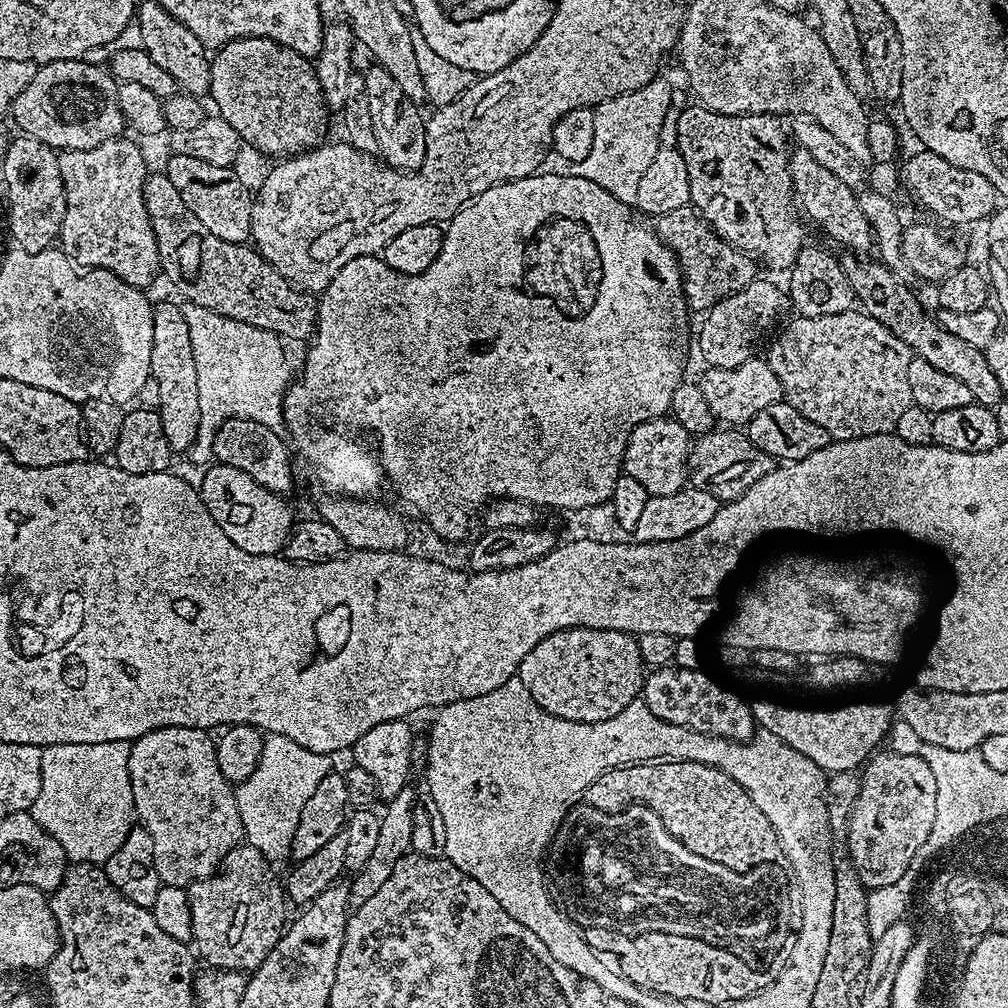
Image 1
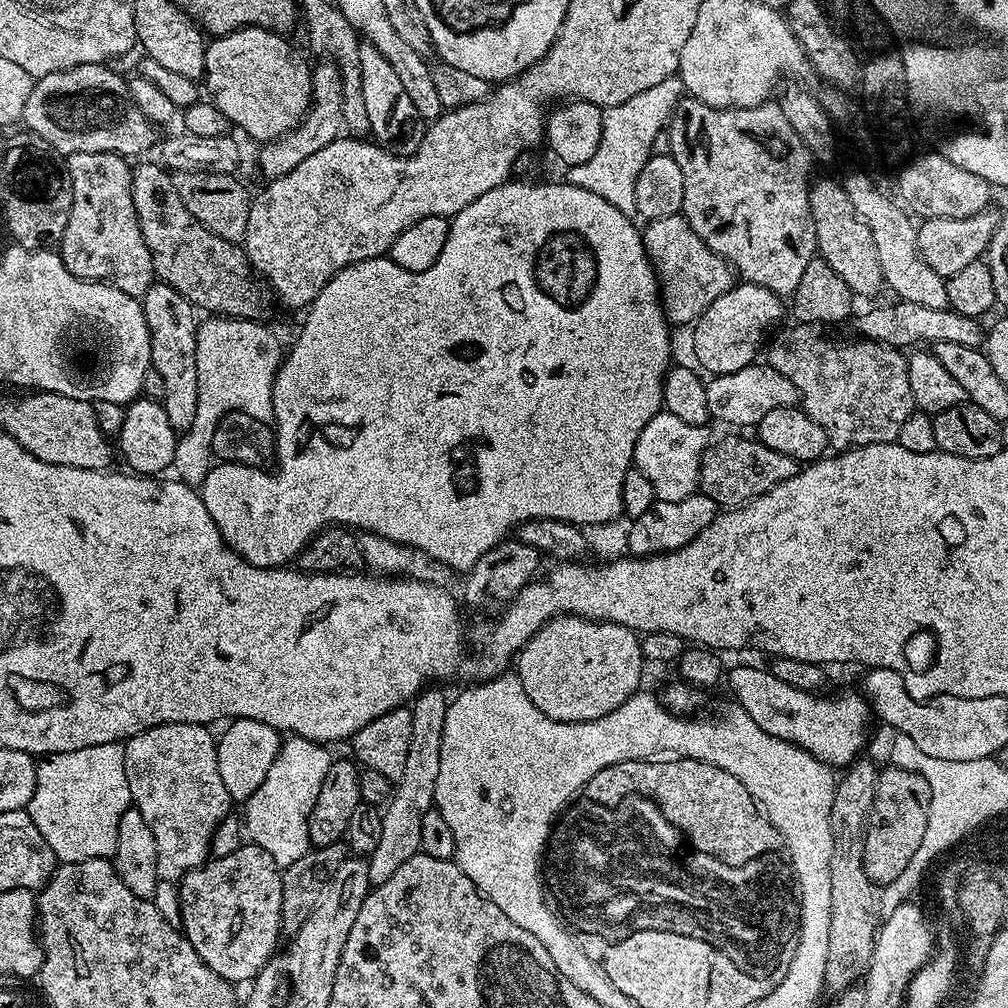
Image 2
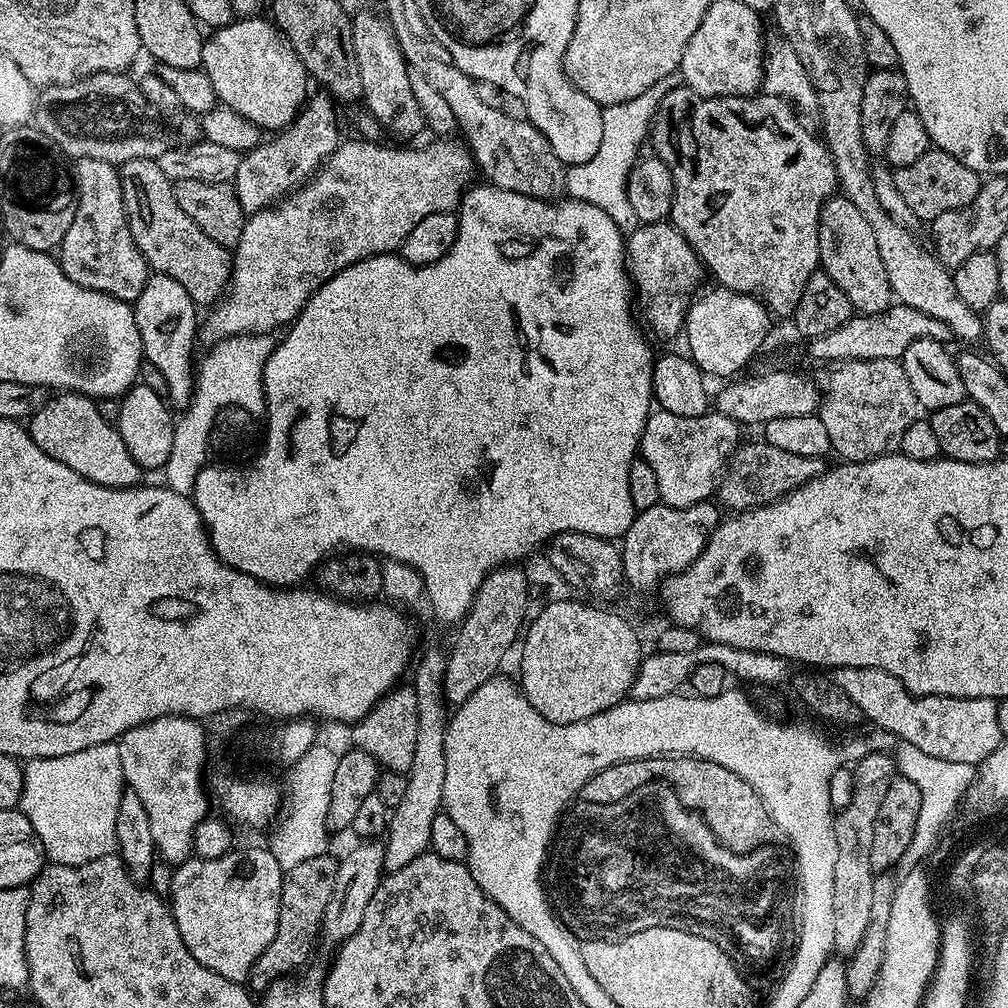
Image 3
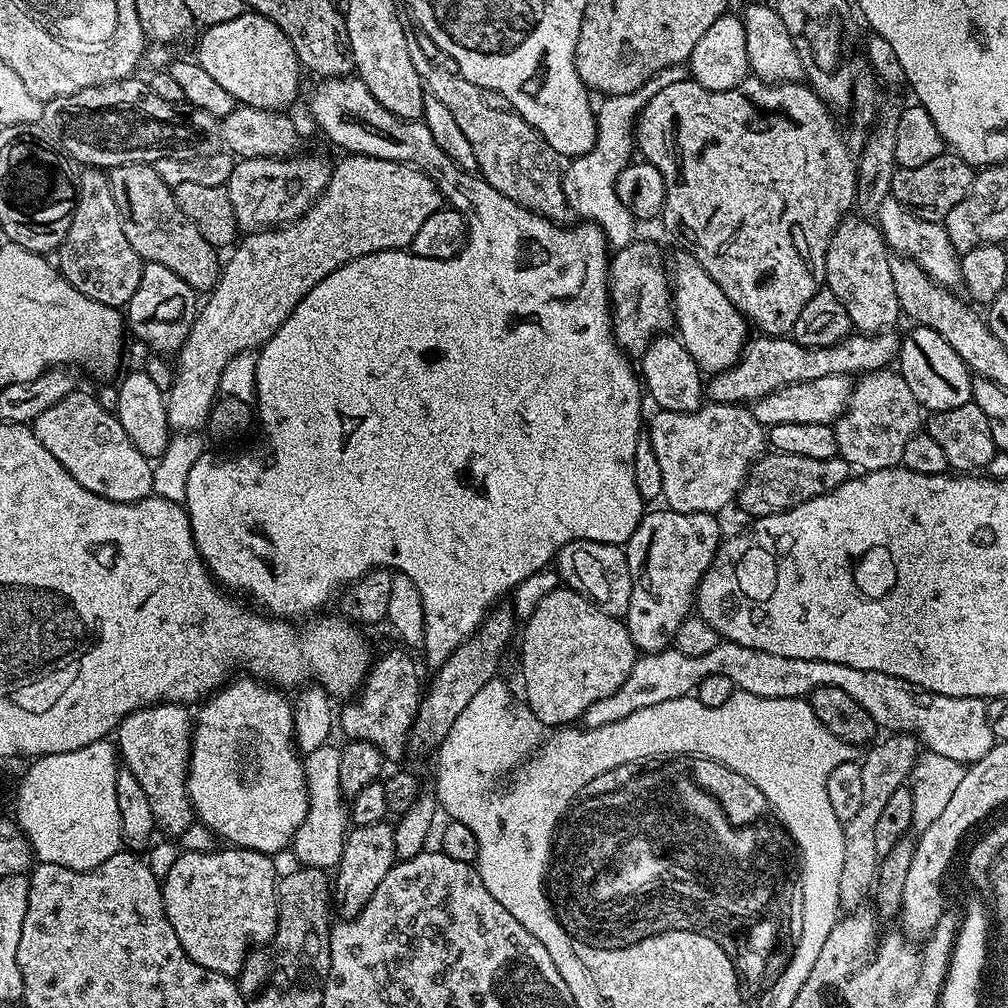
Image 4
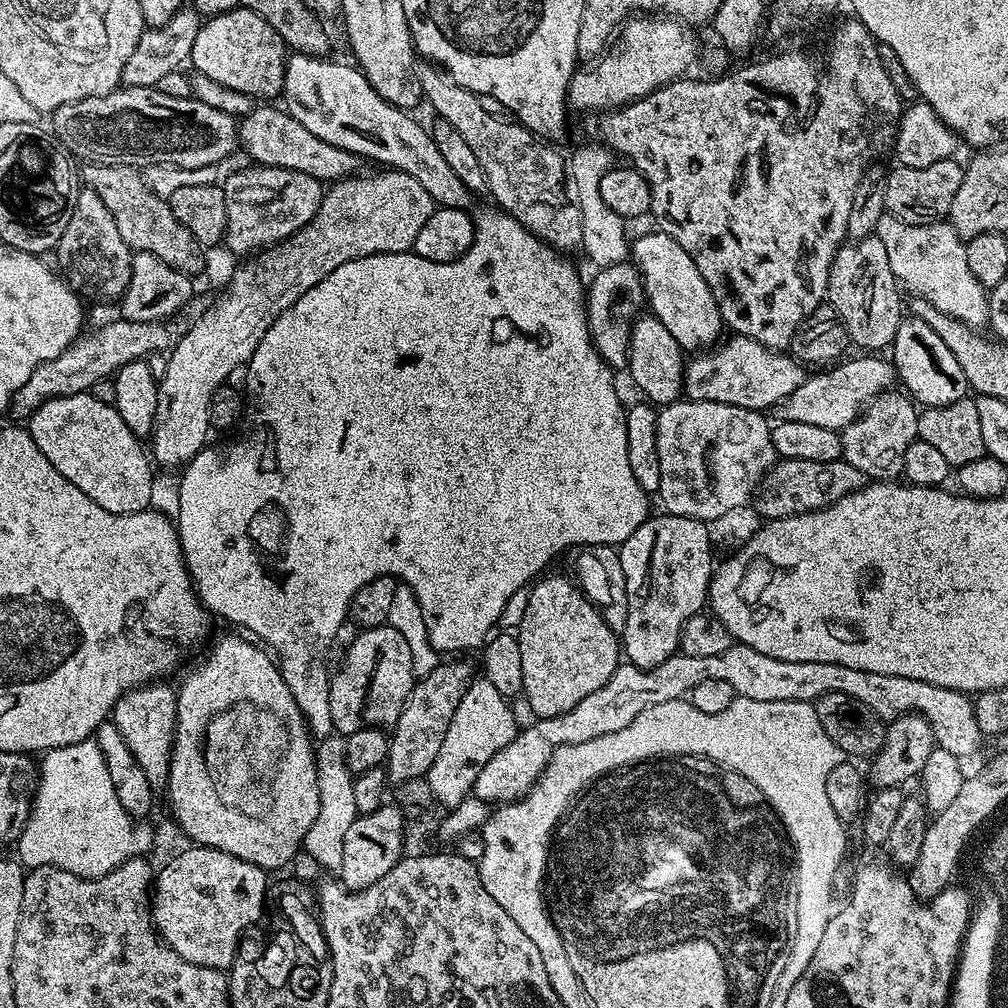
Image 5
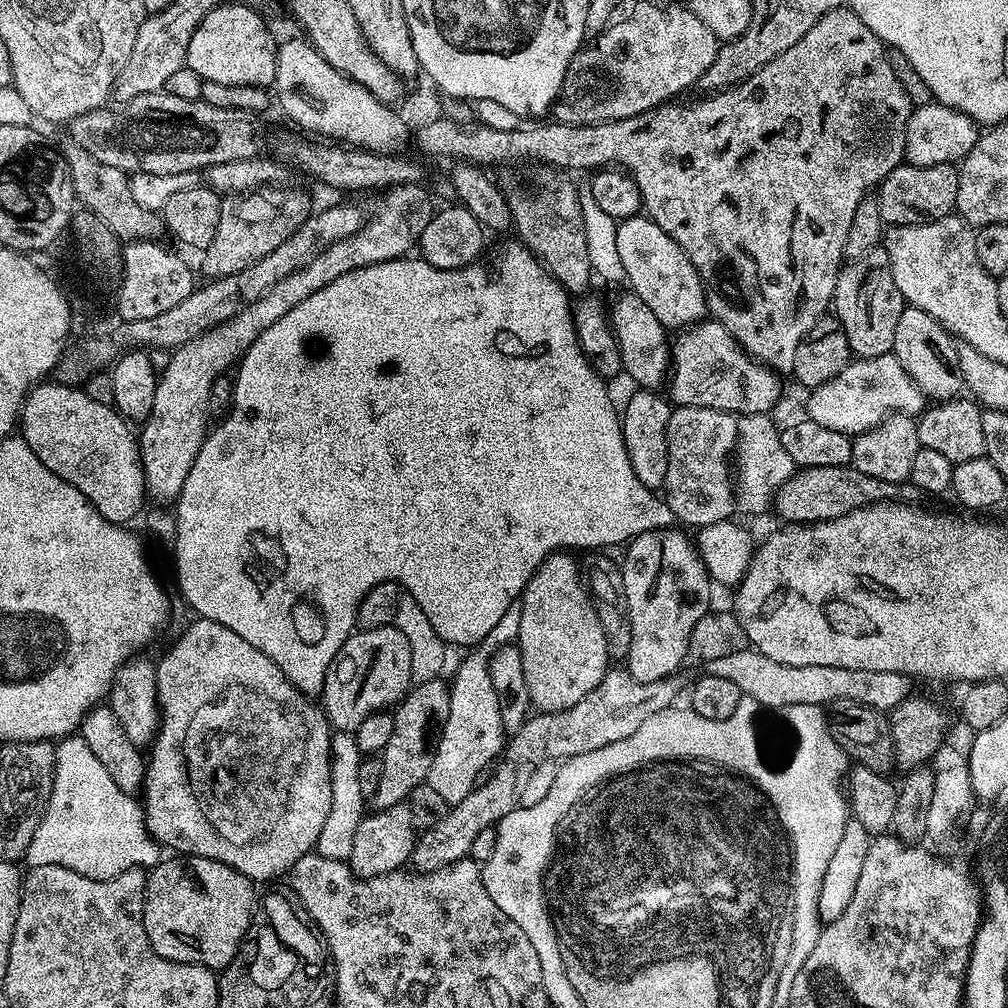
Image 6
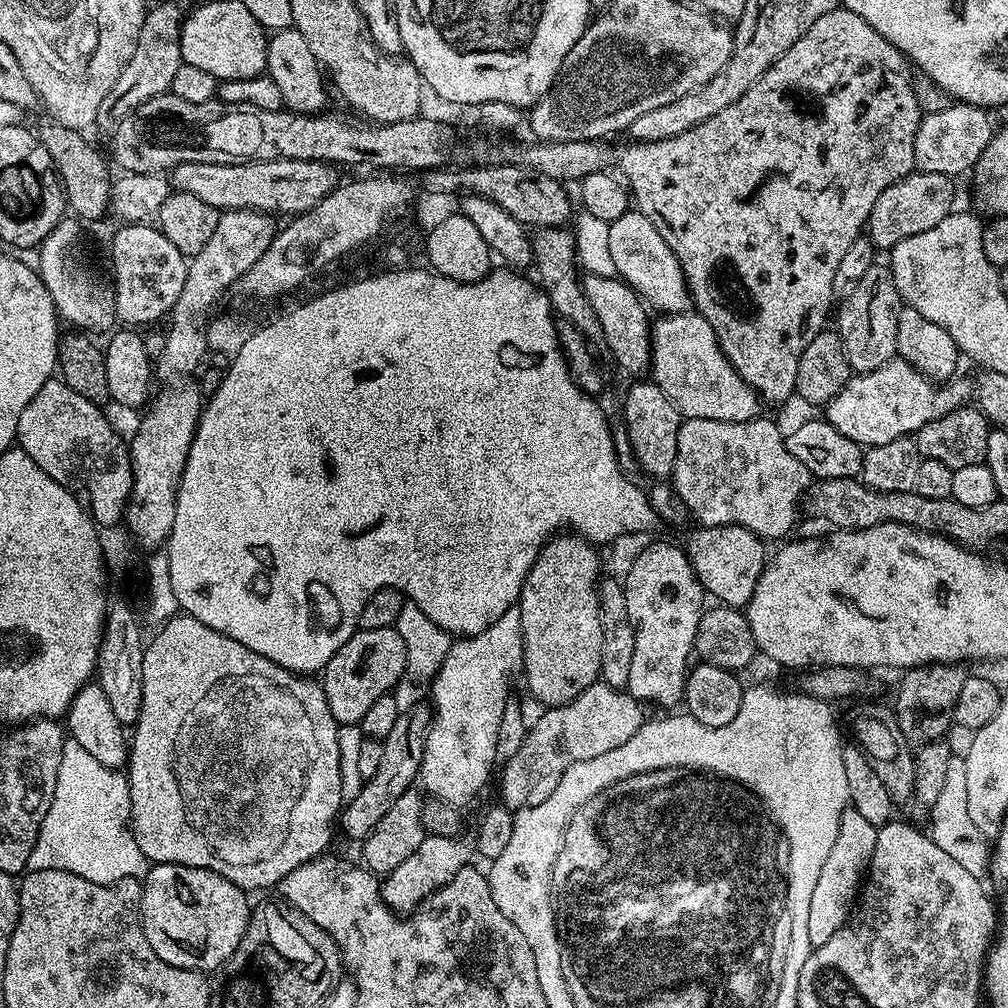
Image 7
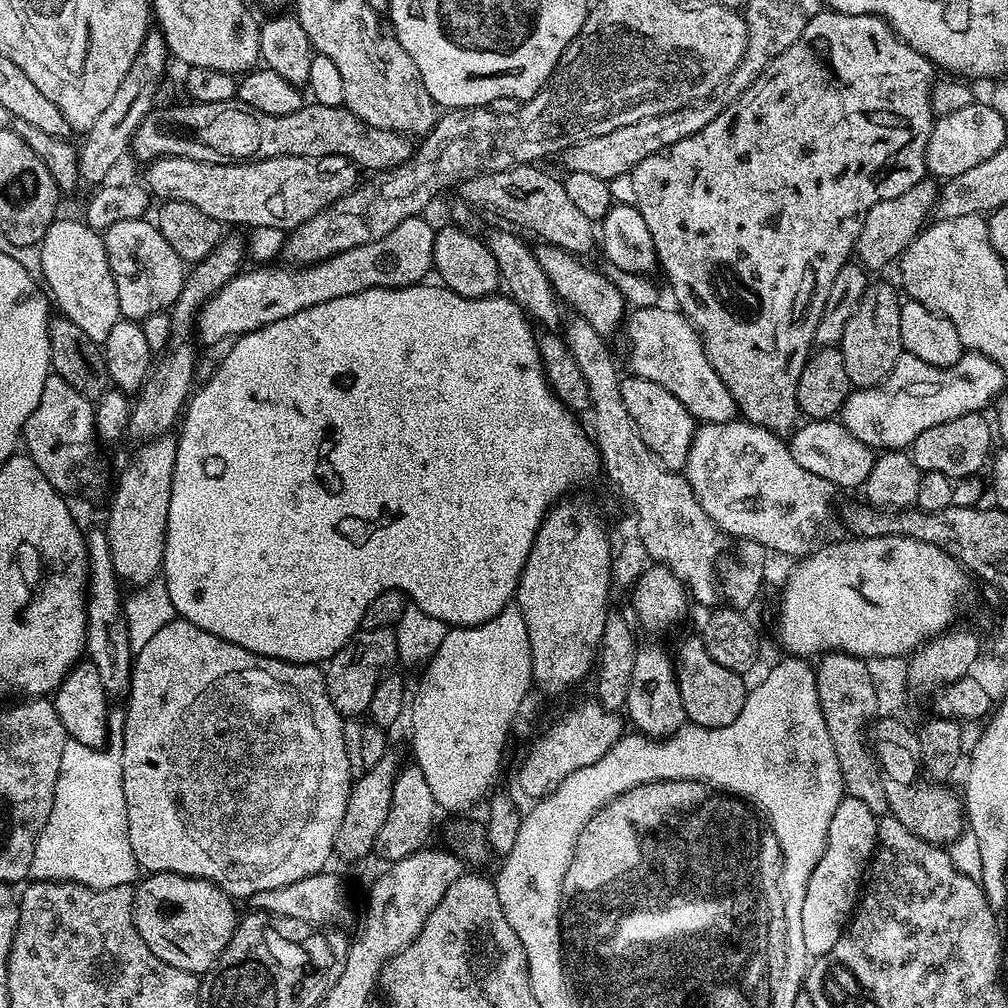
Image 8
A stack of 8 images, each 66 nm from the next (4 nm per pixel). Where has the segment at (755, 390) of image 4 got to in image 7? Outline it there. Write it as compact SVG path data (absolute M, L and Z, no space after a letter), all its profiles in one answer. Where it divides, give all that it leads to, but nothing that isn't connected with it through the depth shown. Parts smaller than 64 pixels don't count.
M689 310L672 315L661 315L660 321L652 324L652 359L650 361L650 380L657 384L670 398L673 406L680 411L684 420L694 418L714 418L714 422L746 422L757 419L761 415L762 401L756 391L730 366L726 354L720 349L718 338L714 334L714 326L706 322L700 313Z

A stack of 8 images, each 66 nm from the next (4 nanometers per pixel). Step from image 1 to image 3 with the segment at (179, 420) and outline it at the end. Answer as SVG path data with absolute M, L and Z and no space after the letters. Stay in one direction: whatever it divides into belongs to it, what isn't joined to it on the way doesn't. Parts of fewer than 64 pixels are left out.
M161 272L149 275L142 294L134 301L138 334L142 334L145 361L153 363L166 378L167 399L183 410L192 403L194 395L194 364L192 368L192 339L198 336L198 306L186 294L186 289L174 278Z

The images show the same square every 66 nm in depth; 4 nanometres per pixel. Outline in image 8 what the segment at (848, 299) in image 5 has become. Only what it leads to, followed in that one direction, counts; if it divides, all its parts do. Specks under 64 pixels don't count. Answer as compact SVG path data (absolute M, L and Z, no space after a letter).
M869 283L868 289L862 294L862 302L858 302L854 318L850 318L850 322L846 322L846 330L842 330L838 347L844 355L846 374L853 389L874 388L887 380L890 370L894 370L894 362L898 362L904 351L900 317L902 300L897 289L893 288L888 284Z

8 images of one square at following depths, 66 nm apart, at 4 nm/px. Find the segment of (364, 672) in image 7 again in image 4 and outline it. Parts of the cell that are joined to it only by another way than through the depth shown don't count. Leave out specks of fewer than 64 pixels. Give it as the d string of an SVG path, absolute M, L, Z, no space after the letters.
M403 647L392 648L389 652L384 652L375 657L374 663L368 670L368 677L358 695L344 709L338 712L338 728L345 732L348 740L362 740L378 746L378 750L384 756L385 761L400 760L408 752L408 735L414 726L416 712L420 708L422 699L422 680L416 673L416 664L407 656Z

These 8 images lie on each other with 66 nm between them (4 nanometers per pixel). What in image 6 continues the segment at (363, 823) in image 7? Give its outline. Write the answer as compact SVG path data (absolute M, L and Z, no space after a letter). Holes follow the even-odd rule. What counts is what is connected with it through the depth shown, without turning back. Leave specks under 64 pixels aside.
M443 679L422 682L415 685L408 695L395 705L394 735L386 742L382 753L382 778L378 788L370 797L370 804L375 811L381 812L390 806L398 806L407 801L414 786L425 783L432 765L434 741L438 729L448 717L450 708L449 685ZM444 682L444 684L443 684ZM373 804L373 805L372 805Z

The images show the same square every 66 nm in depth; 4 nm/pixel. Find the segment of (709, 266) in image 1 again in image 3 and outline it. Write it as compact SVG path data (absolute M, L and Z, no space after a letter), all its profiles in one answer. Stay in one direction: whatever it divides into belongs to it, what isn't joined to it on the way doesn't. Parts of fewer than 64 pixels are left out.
M661 222L658 224L641 224L626 236L626 255L630 265L631 275L638 285L638 292L644 295L644 316L648 319L647 331L653 337L661 336L664 340L672 340L676 335L681 335L685 327L685 320L688 308L691 307L694 297L701 291L704 276L706 277L706 267L700 256L686 242L686 238L676 229L676 225L671 222Z

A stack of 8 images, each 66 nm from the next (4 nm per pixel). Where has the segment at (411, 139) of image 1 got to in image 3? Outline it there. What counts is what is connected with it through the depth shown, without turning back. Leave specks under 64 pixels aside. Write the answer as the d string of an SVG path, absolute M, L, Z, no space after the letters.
M364 8L361 12L351 13L354 38L354 58L358 58L358 74L362 74L362 104L372 117L380 123L385 133L393 132L396 136L416 136L425 131L426 125L422 118L422 110L418 110L418 102L414 98L414 90L410 90L409 66L402 50L392 33L387 19L379 11L371 12Z

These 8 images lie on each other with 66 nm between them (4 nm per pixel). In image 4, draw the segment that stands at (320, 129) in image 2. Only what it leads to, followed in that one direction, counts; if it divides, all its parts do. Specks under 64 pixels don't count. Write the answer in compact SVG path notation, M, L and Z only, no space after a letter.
M297 154L287 158L250 158L237 159L232 165L232 173L226 185L230 194L230 206L234 206L234 218L241 233L262 232L266 228L279 228L291 224L326 190L330 182L333 165L327 164L320 156L303 156Z

